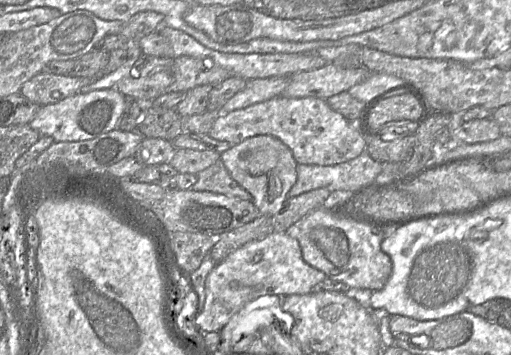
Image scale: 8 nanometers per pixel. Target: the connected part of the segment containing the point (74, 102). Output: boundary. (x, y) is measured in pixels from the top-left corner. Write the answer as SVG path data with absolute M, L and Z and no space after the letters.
M115 89L79 92L57 103L41 106L30 124L38 129L41 136L50 136L54 142L89 140L119 128L125 103L125 96Z

